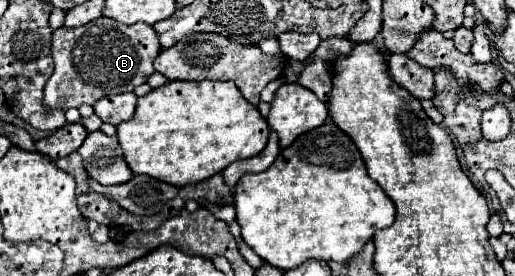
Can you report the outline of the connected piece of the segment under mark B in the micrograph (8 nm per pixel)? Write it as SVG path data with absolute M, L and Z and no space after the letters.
M98 18L80 28L58 28L52 36L54 74L44 88L46 110L70 110L82 104L94 104L110 94L132 92L154 72L152 62L160 52L158 36L152 26L142 22L126 26L110 18Z

